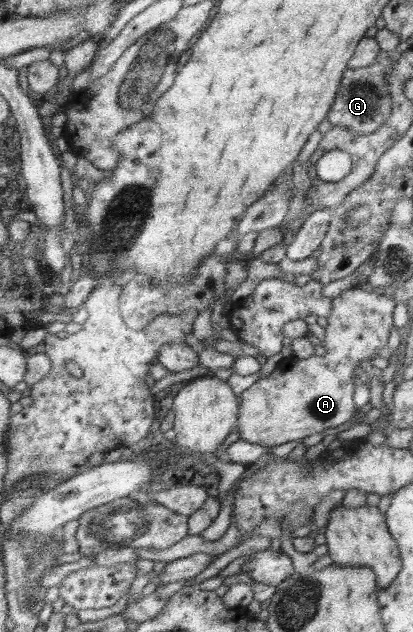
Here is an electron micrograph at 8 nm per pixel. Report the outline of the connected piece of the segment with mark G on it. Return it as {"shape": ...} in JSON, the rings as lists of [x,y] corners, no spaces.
{"shape":[[[380,52],[373,64],[358,69],[347,69],[342,74],[333,104],[326,116],[332,127],[346,128],[358,135],[370,134],[389,120],[393,99],[388,95],[387,75],[393,70],[395,61],[394,56]]]}

